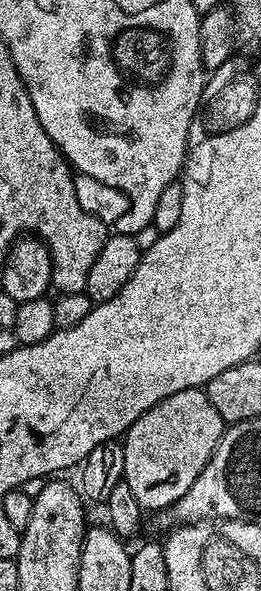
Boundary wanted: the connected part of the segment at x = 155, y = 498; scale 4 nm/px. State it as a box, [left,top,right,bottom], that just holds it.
[123,387,227,513]

